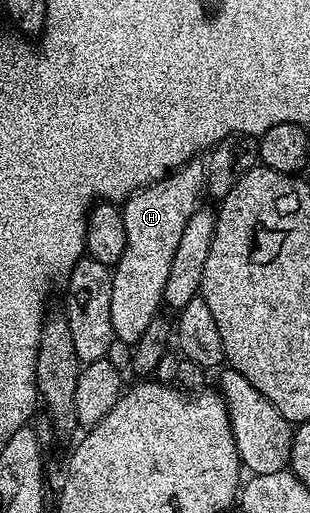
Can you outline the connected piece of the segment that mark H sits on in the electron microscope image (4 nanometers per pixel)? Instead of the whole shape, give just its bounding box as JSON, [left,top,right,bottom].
[111,159,206,343]

